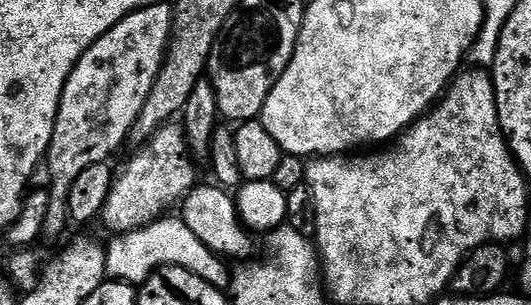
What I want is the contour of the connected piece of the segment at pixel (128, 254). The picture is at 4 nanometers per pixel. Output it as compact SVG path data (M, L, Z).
M167 214L161 220L154 220L144 228L135 232L123 232L109 241L106 250L106 275L112 280L124 280L128 284L141 286L158 268L176 266L196 274L213 288L229 289L231 269L227 261L217 256L188 226L182 221L181 215Z

